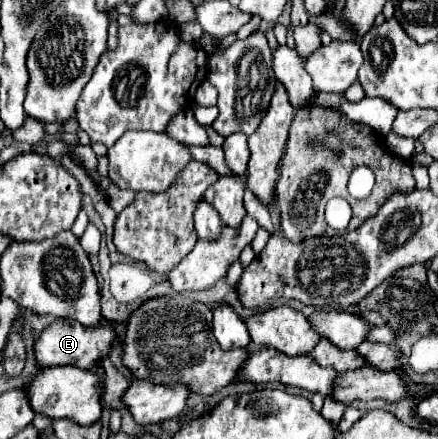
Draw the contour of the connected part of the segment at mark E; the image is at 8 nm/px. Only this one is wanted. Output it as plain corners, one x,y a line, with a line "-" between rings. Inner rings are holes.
56,319
36,339
34,353
36,353
36,361
38,361
40,367
76,365
76,367
82,367
82,369
92,369
96,363
100,363
104,357
110,355
110,349
112,349
112,343
114,343
116,337
118,337
118,333
110,323
86,327
86,325
82,325
74,319

